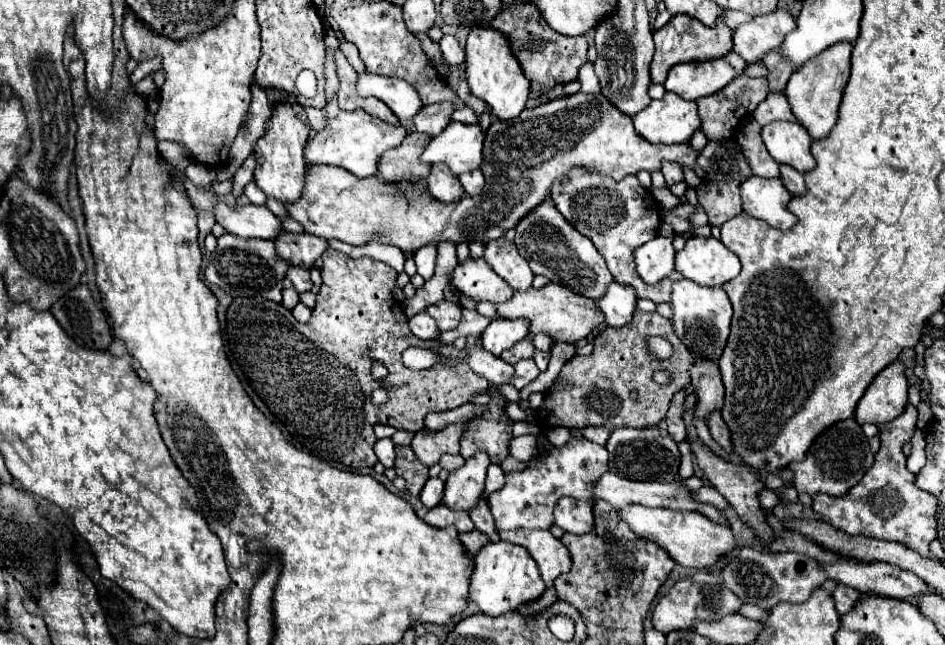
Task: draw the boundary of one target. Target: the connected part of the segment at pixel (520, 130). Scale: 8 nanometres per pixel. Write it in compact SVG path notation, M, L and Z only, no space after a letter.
M600 93L598 95L570 95L562 99L548 101L536 109L524 109L518 119L510 121L494 121L490 129L486 131L486 143L484 143L484 161L480 165L486 185L484 191L478 197L472 197L472 203L468 203L468 195L464 195L456 203L438 203L428 193L418 195L412 189L404 189L396 183L386 183L378 179L376 175L360 179L356 175L350 175L346 169L340 167L308 167L306 173L306 185L302 201L292 203L288 209L290 217L294 217L306 233L324 237L324 239L340 239L350 245L368 245L368 243L384 243L400 247L406 253L418 251L422 245L438 245L442 241L452 243L488 243L494 239L504 237L504 233L518 225L522 217L526 217L534 207L538 207L546 197L550 187L556 181L562 181L568 177L568 171L574 167L582 167L586 173L598 173L604 177L612 177L614 181L624 179L626 175L636 175L638 171L658 171L662 167L662 161L678 161L682 165L688 165L696 171L698 177L702 177L702 171L698 171L696 165L698 153L690 149L690 145L652 145L646 139L642 139L632 125L632 119L618 111L612 103L608 103Z

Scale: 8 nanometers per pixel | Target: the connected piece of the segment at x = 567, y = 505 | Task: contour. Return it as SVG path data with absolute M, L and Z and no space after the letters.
M562 497L554 507L554 523L566 533L582 535L592 531L594 527L592 503L572 497Z

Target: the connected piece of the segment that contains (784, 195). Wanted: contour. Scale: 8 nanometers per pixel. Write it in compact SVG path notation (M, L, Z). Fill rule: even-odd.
M754 175L740 185L740 191L744 211L748 215L762 219L782 231L792 229L798 223L798 217L788 211L788 201L792 195L780 179Z

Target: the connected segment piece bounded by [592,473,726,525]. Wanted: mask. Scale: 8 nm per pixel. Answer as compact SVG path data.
M604 473L598 481L594 481L594 487L592 487L592 501L606 501L614 507L622 507L626 503L642 503L646 507L674 507L674 509L694 509L694 511L700 511L702 515L706 515L708 519L712 519L714 523L722 523L726 525L726 519L720 515L720 511L712 505L702 505L702 503L696 503L692 501L690 497L690 491L686 487L682 487L678 481L674 483L650 483L650 481L630 481L630 479L622 479L622 477L616 477L614 473Z

